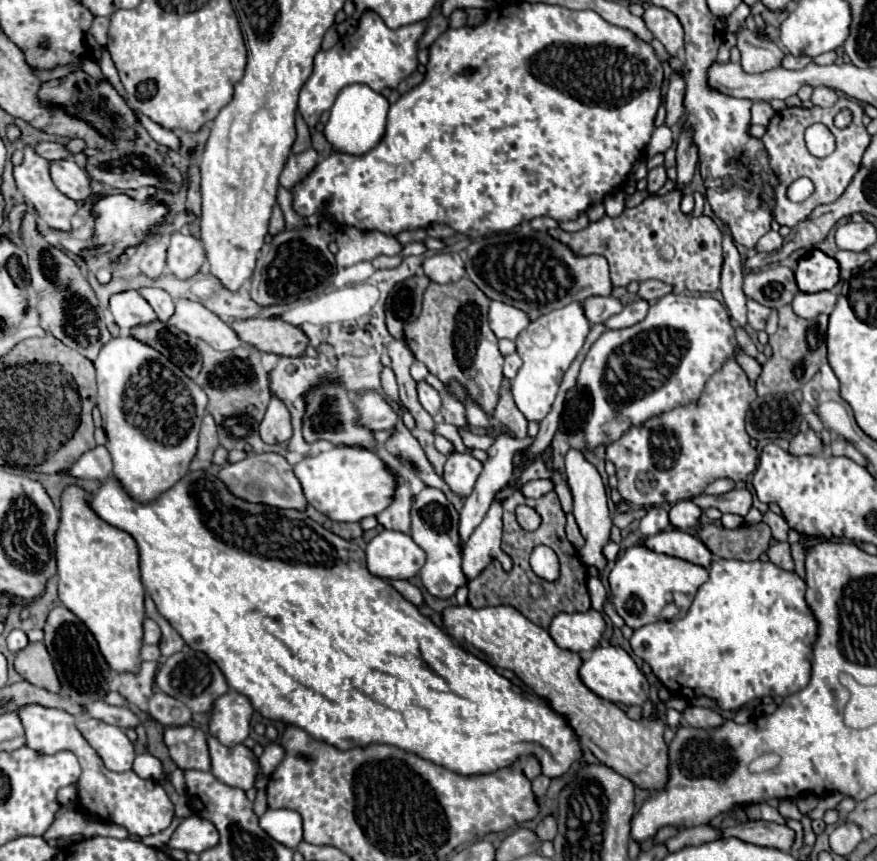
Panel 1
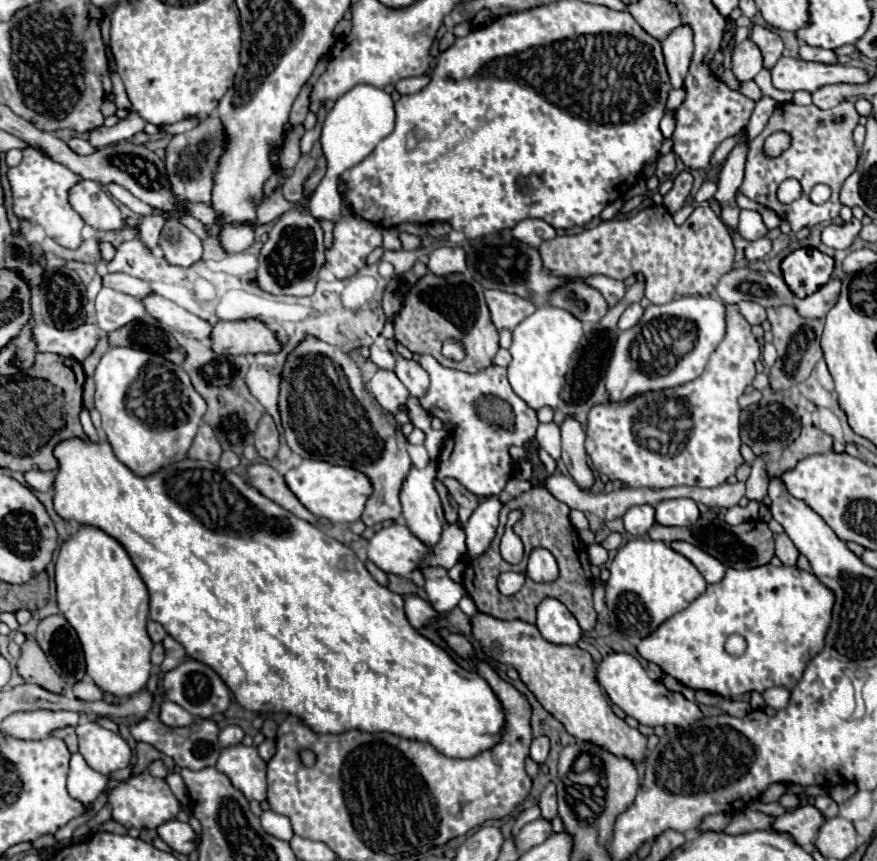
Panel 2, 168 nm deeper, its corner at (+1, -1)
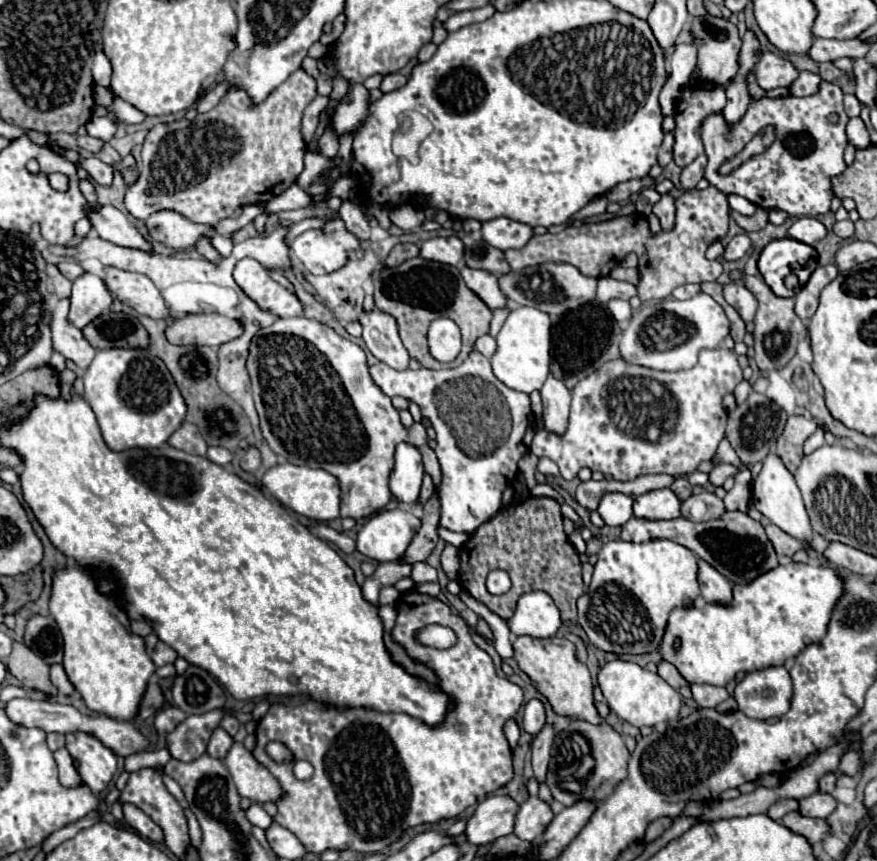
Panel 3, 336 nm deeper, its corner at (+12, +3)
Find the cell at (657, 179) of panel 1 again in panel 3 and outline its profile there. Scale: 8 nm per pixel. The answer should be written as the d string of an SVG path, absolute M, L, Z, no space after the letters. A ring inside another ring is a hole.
M670 131L664 135L664 141L662 141L660 151L658 151L658 163L662 167L666 167L672 161L672 147L674 147L674 133Z

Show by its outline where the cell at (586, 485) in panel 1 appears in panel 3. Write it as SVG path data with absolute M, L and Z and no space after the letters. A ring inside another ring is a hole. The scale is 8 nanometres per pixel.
M550 373L540 393L544 407L544 427L548 431L564 431L570 413L570 391Z

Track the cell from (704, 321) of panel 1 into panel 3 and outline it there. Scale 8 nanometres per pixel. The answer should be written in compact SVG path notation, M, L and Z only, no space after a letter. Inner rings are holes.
M698 293L692 299L676 301L672 297L656 305L638 309L620 337L620 357L628 363L638 363L658 371L690 369L698 361L698 353L704 347L720 347L730 329L724 309L706 293Z

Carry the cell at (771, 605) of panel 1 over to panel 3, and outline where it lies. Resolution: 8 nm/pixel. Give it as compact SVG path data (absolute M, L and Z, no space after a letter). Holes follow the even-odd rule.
M788 563L778 565L774 571L760 575L750 587L732 587L734 603L730 607L706 605L706 607L680 607L670 613L666 635L660 653L670 661L688 683L708 683L724 687L736 677L738 671L750 673L762 667L784 665L786 659L796 657L808 643L820 641L826 635L832 609L844 595L844 579L834 567ZM680 639L680 649L674 649L674 641Z

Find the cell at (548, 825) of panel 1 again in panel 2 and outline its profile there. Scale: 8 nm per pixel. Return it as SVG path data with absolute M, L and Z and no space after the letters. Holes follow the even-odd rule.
M549 783L545 787L545 791L541 793L539 809L541 809L541 817L547 819L547 821L553 821L557 817L557 795L555 795L555 785L553 783Z

